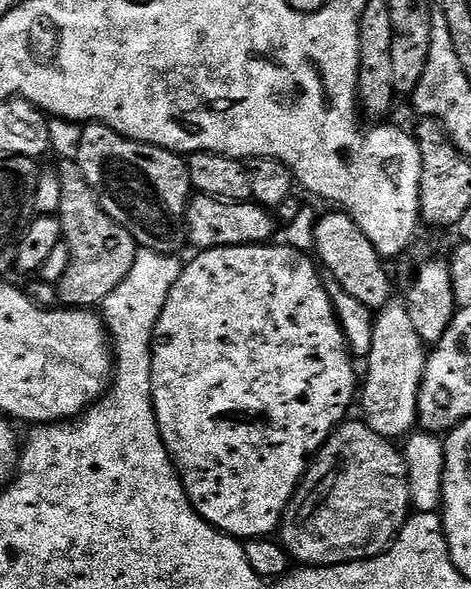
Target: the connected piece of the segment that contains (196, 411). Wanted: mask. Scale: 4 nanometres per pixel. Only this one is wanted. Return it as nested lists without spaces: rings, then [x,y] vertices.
[[[275,244],[205,249],[195,255],[199,257],[182,266],[177,283],[169,291],[169,299],[161,311],[161,319],[157,319],[151,340],[151,403],[155,407],[159,434],[163,436],[167,454],[175,462],[175,469],[183,480],[183,490],[191,506],[215,529],[236,539],[267,539],[274,534],[271,533],[274,529],[276,532],[280,528],[283,512],[287,510],[295,488],[306,475],[309,462],[332,433],[348,420],[350,413],[347,412],[351,404],[357,401],[356,362],[339,324],[334,303],[327,294],[324,278],[319,277],[316,262],[287,245]]]

